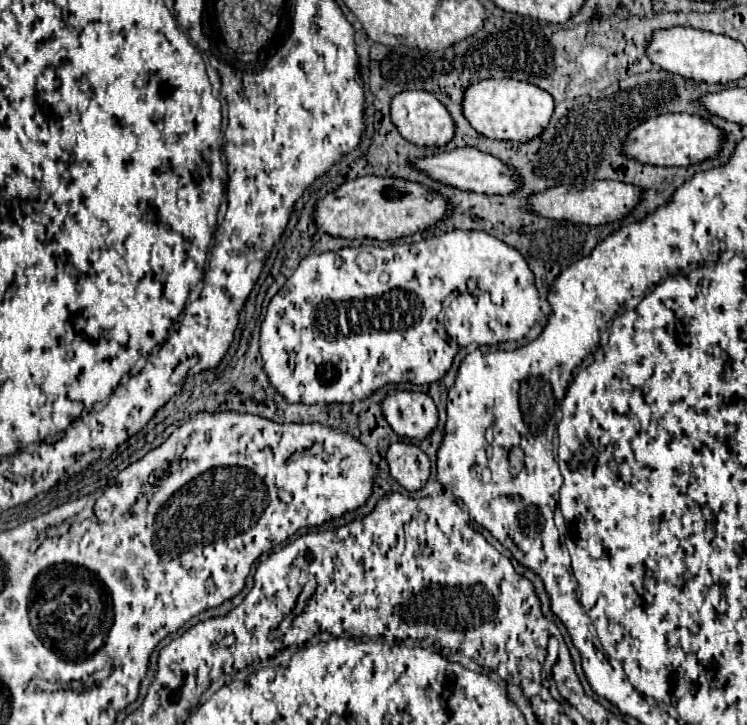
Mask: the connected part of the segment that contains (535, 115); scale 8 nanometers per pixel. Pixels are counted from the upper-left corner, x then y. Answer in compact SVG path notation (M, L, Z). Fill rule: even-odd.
M513 78L483 80L467 88L463 98L463 112L471 126L487 138L493 140L513 140L529 142L537 138L549 126L555 102L549 92L529 82L519 82Z

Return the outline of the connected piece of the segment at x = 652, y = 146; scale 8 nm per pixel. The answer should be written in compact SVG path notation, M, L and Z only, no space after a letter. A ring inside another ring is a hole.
M661 114L635 128L625 144L627 156L655 166L691 166L715 158L725 142L725 132L697 114Z

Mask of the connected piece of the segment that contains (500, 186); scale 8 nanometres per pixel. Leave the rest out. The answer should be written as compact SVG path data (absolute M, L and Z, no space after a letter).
M455 148L453 152L439 150L435 156L415 160L415 166L427 172L431 178L443 184L451 184L459 190L471 190L471 192L483 192L483 194L511 194L523 184L515 168L477 148Z

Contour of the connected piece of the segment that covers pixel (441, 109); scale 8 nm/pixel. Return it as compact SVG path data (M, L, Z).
M407 90L401 92L391 100L391 120L401 132L405 140L417 146L427 146L427 148L441 148L449 144L455 136L455 122L447 108L429 92L423 90Z

